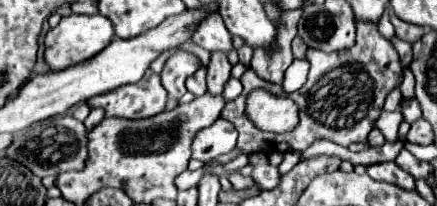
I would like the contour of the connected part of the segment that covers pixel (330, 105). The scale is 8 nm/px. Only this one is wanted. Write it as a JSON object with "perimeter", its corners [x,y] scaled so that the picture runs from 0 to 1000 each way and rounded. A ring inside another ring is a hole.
{"perimeter":[[[815,112],[815,131],[819,131],[815,209],[796,248],[741,257],[728,238],[705,238],[705,306],[709,306],[705,393],[673,451],[650,451],[645,422],[590,383],[577,335],[568,335],[554,364],[549,393],[558,413],[558,442],[545,461],[540,490],[517,500],[517,519],[508,539],[508,568],[535,597],[535,617],[545,636],[545,714],[554,723],[549,762],[540,762],[535,782],[513,801],[513,830],[517,830],[535,917],[558,922],[577,903],[579,869],[551,850],[549,820],[558,801],[568,801],[568,762],[563,762],[568,743],[613,733],[613,694],[627,694],[627,723],[636,723],[636,733],[696,733],[723,675],[751,675],[751,684],[764,684],[787,714],[796,714],[801,694],[838,684],[842,646],[856,617],[856,587],[870,568],[870,539],[874,539],[874,510],[879,510],[888,451],[897,432],[915,422],[920,316],[915,316],[906,238],[897,228],[892,199],[883,199],[865,160],[860,121]],[[577,432],[613,432],[632,471],[659,471],[659,481],[677,490],[686,519],[686,587],[682,587],[677,626],[668,626],[659,646],[641,646],[641,655],[604,646],[604,636],[586,626],[586,607],[577,607],[577,587],[568,587],[568,558],[558,549],[558,500]]]}

